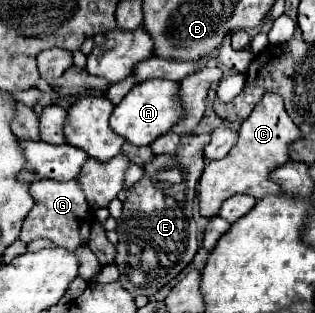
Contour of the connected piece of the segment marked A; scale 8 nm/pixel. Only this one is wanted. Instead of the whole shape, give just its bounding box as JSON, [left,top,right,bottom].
[110,79,182,145]

